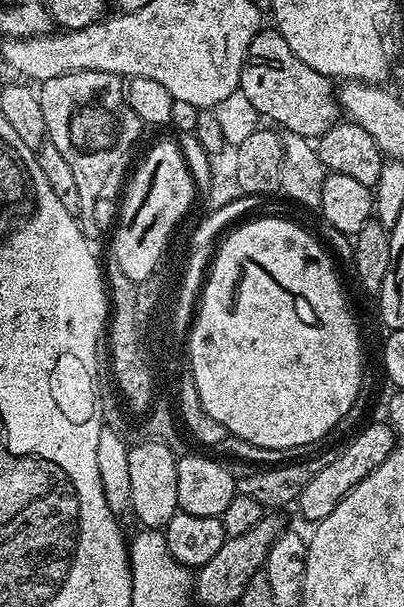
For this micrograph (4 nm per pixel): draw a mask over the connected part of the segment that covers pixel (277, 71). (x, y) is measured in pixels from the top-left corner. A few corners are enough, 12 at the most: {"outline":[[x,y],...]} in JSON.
{"outline":[[278,31],[249,43],[238,90],[260,118],[318,139],[340,120],[332,78]]}

